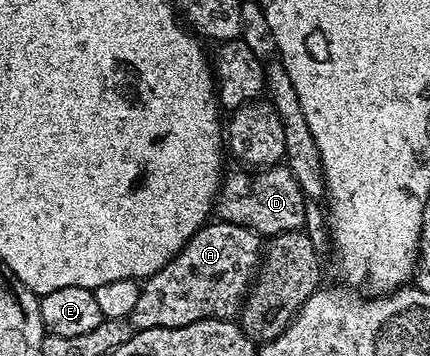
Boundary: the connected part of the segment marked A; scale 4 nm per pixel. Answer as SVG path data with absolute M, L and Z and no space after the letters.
M212 220L203 225L185 247L161 271L142 282L137 307L133 307L129 318L136 330L156 329L157 327L185 327L189 323L204 321L210 317L231 319L243 307L243 298L251 288L261 264L261 237L249 227L234 225L228 221Z

